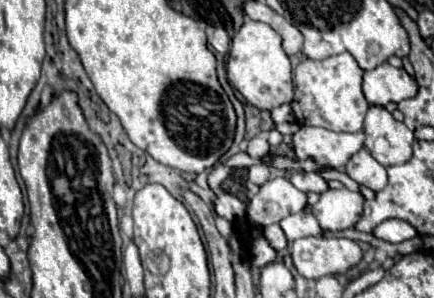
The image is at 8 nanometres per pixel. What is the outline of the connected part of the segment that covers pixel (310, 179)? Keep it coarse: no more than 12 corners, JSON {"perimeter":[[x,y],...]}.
{"perimeter":[[293,172],[291,184],[301,192],[321,194],[329,188],[317,172]]}

